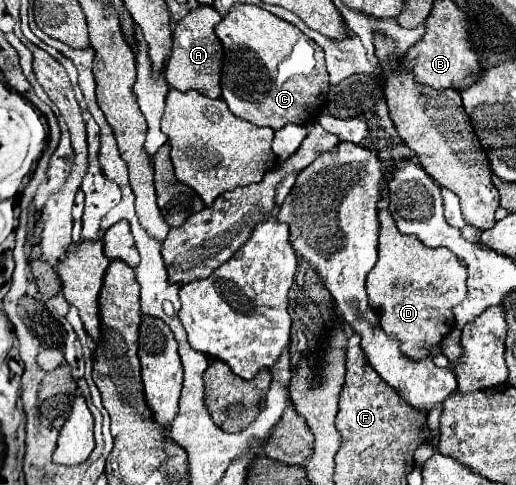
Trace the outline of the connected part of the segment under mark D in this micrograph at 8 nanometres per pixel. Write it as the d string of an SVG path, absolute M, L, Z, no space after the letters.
M389 209L379 211L379 259L367 275L367 297L379 315L381 329L399 339L401 351L411 359L425 359L431 347L455 327L453 307L465 299L467 269L445 247L431 249L413 235L399 233Z

